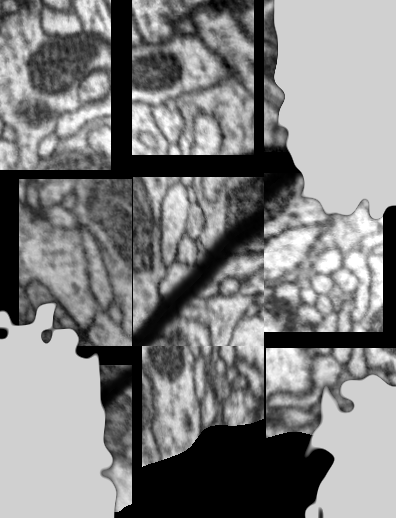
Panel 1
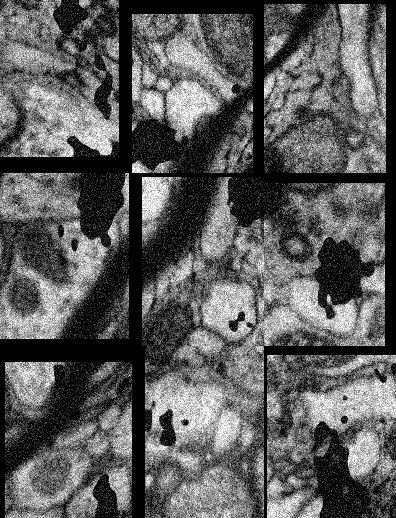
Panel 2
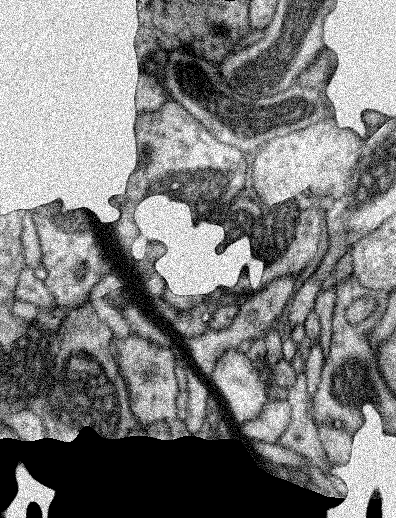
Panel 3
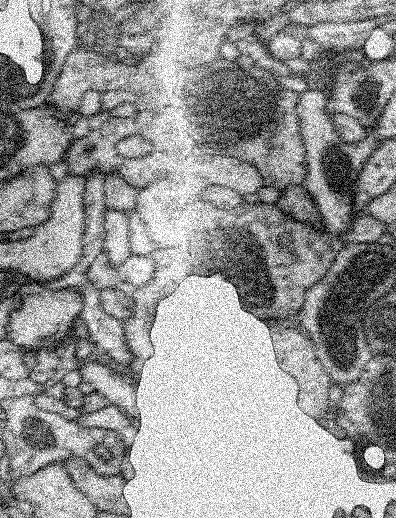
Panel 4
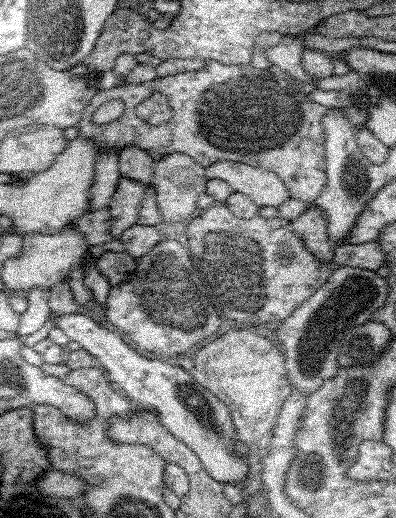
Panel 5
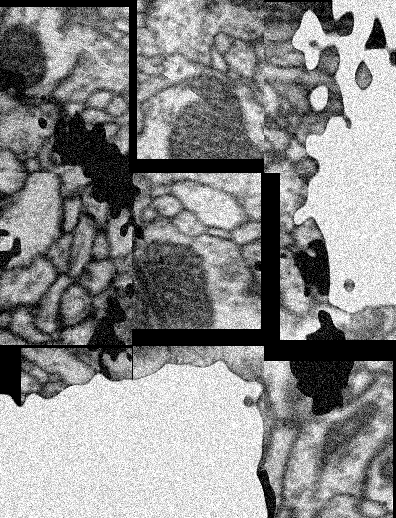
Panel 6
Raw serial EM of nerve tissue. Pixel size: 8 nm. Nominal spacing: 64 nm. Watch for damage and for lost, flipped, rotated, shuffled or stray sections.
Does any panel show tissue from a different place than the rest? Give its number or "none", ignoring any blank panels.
2

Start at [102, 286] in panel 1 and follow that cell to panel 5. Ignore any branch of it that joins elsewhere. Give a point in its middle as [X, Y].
[171, 66]

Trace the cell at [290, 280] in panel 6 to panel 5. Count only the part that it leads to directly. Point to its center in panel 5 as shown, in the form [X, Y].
[311, 228]

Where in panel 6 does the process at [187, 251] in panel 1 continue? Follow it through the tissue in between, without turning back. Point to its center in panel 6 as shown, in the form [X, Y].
[169, 207]

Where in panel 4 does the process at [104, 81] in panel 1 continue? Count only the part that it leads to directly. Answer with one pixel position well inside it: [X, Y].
[350, 130]

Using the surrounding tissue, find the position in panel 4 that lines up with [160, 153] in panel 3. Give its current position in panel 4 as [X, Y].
[282, 241]

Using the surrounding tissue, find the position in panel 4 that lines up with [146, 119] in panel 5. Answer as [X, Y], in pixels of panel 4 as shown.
[125, 157]

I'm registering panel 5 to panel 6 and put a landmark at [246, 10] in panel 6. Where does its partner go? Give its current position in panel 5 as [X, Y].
[294, 6]

